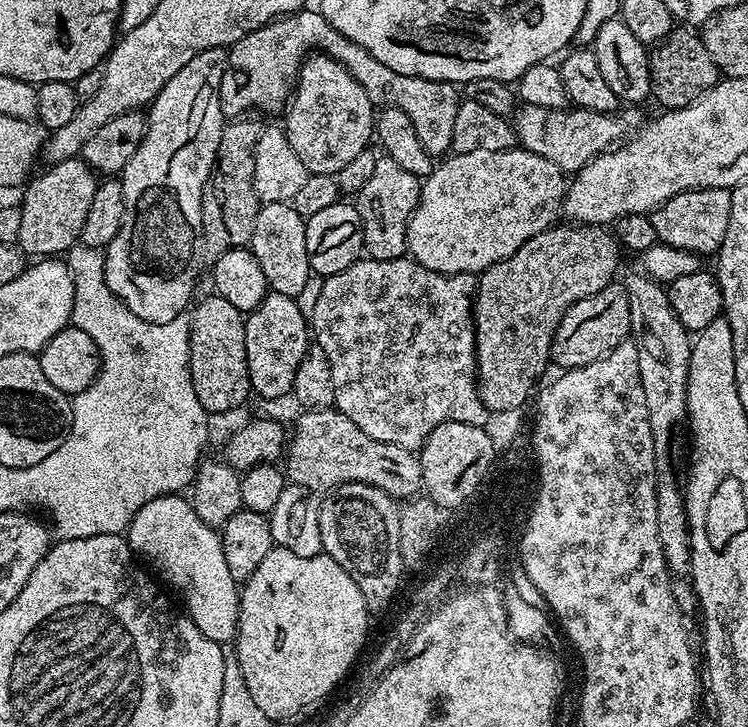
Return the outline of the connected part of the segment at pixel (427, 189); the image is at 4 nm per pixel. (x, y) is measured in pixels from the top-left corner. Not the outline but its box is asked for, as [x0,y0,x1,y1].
[407,147,566,274]

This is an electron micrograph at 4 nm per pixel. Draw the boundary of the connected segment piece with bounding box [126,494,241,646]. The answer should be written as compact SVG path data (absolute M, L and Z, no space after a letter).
M183 495L159 496L142 506L126 529L126 539L133 553L145 552L168 575L184 599L186 615L206 638L222 646L235 641L236 627L240 625L241 589L226 567L219 531L202 522Z

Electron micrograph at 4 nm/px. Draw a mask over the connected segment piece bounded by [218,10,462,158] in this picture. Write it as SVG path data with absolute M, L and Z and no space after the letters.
M301 10L290 16L281 16L246 34L227 49L227 67L223 73L228 75L228 80L221 76L218 80L218 86L224 90L224 104L221 106L223 115L240 118L248 114L251 108L257 108L260 112L283 113L310 50L319 50L323 55L338 61L360 83L362 90L366 90L366 98L370 98L374 106L402 110L402 114L410 118L426 151L434 158L443 157L443 152L447 153L452 146L454 117L458 115L462 99L457 85L449 84L447 80L427 80L421 76L398 74L398 70L382 66L382 62L378 62L378 58L374 58L370 50L358 46L358 42L350 42L346 34L334 30L323 12L308 11Z

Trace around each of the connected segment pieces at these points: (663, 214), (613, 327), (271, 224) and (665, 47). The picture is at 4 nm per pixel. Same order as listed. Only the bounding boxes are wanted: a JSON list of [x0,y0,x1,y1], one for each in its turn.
[[650,188,732,258],[551,282,631,370],[250,204,312,298],[648,26,722,110]]

